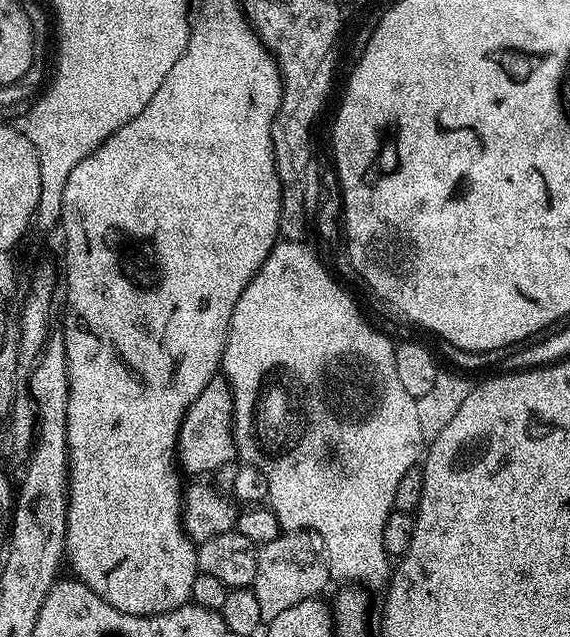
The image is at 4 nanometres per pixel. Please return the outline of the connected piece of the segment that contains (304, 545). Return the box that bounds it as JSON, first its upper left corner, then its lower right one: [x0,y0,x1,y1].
[251,531,331,620]

